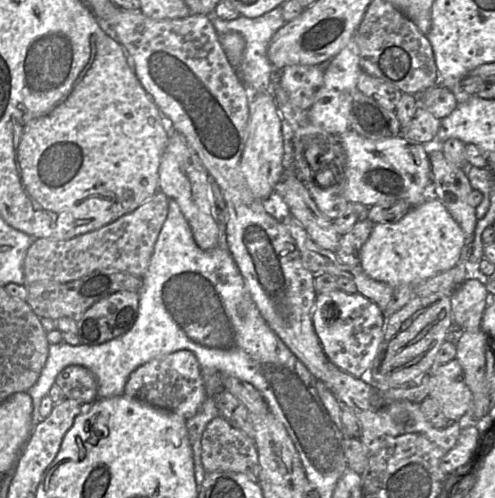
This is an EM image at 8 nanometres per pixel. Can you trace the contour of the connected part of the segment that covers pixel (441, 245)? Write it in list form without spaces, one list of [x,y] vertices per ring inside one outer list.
[[[430,197],[413,208],[399,221],[378,223],[361,249],[360,266],[372,279],[393,288],[393,298],[383,310],[385,315],[397,312],[414,296],[414,287],[461,261],[466,236],[444,204]]]

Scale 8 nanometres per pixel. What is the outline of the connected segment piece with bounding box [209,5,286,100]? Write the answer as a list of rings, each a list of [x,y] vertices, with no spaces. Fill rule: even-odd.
[[[282,5],[256,18],[239,16],[233,20],[222,20],[215,15],[209,16],[219,37],[234,31],[240,33],[245,39],[246,47],[237,71],[249,93],[250,100],[252,96],[270,91],[273,83],[273,66],[268,59],[267,51],[274,34],[286,23],[282,16]]]

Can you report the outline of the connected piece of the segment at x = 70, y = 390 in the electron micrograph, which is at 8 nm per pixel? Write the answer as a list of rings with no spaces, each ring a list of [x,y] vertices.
[[[67,366],[57,375],[55,384],[62,389],[66,398],[77,401],[83,407],[98,399],[96,377],[83,366]]]

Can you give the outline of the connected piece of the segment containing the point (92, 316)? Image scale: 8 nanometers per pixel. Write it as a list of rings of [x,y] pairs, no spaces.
[[[137,292],[113,293],[88,308],[77,321],[82,344],[99,345],[120,337],[131,329],[138,314]]]

